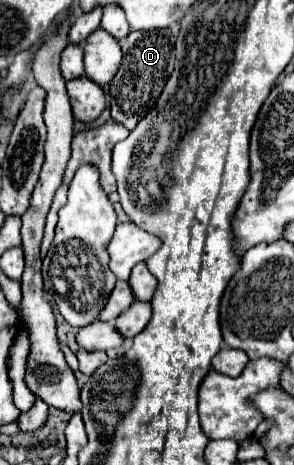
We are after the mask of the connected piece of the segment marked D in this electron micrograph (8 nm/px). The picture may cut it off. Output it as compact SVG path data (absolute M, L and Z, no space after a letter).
M169 28L163 30L143 30L143 32L129 32L127 38L121 42L123 62L111 80L111 116L119 124L133 130L137 122L151 110L157 96L161 94L167 78L171 76L175 64L175 36Z

